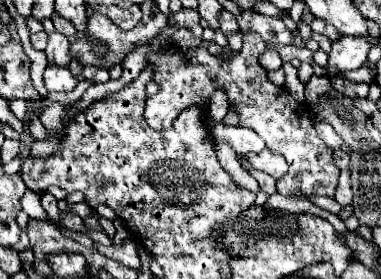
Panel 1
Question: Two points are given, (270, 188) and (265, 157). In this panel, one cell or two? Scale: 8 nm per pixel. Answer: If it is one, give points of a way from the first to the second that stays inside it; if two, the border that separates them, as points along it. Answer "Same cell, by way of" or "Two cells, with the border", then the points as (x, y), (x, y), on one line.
Two cells, with the border (252, 169), (261, 170), (262, 172), (265, 172), (266, 174), (272, 176), (272, 178), (276, 179), (277, 181)

